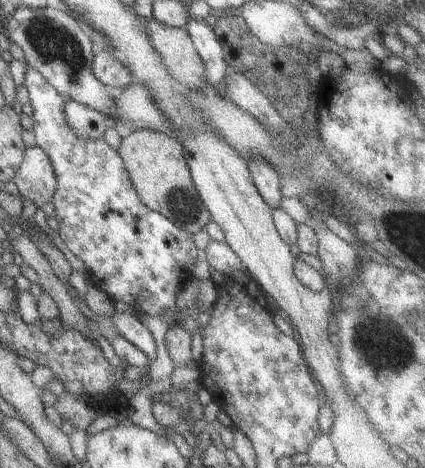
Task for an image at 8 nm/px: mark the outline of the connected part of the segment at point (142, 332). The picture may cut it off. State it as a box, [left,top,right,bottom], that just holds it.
[111,312,155,361]

